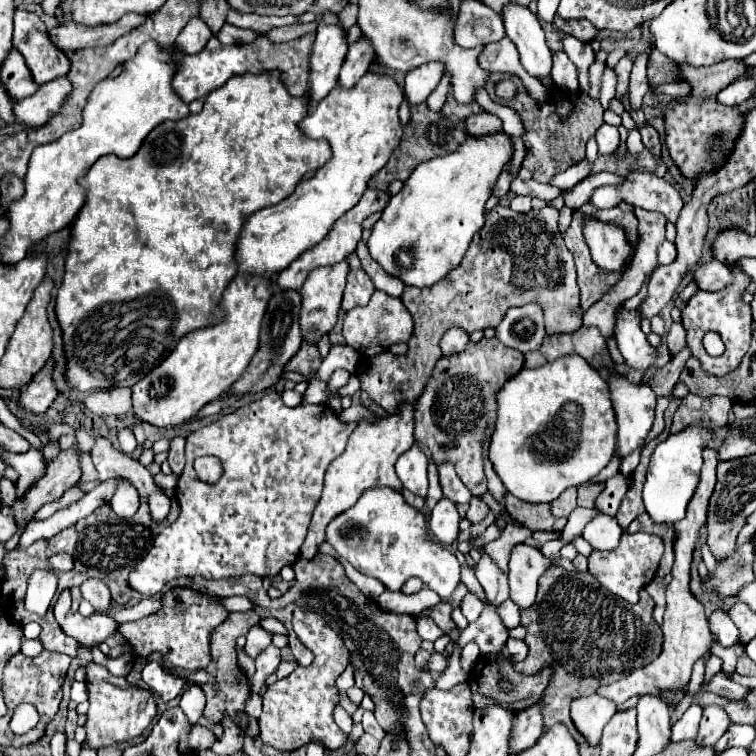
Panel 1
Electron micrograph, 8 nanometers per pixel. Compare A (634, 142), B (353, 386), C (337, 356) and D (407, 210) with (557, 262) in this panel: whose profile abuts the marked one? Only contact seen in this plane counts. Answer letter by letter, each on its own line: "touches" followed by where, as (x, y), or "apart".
A: apart
B: touches (358, 379)
C: touches (358, 364)
D: touches (455, 267)

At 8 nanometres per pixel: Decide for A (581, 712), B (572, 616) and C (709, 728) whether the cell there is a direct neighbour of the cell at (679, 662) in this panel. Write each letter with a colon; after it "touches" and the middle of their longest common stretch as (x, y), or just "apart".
A: touches (606, 697)
B: touches (639, 667)
C: apart

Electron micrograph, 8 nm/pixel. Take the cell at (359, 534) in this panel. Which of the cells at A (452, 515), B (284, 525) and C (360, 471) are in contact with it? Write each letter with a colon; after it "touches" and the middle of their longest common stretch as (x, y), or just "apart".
A: touches (438, 542)
B: apart
C: touches (356, 502)

